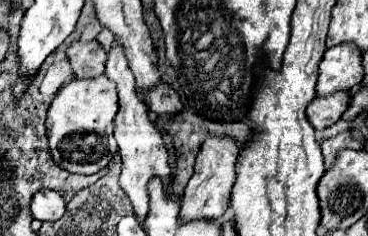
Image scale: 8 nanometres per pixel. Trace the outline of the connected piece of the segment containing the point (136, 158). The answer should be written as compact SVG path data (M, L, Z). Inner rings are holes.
M117 39L113 41L111 51L107 53L105 75L111 81L115 81L117 93L119 93L119 111L113 119L113 133L115 133L115 139L117 139L117 145L119 145L119 157L121 157L119 185L127 193L127 197L131 199L137 217L145 217L147 211L149 211L149 197L147 197L147 189L145 189L147 179L151 179L153 175L159 175L167 183L167 179L171 175L169 165L167 165L167 145L163 141L161 131L149 119L145 103L141 103L141 99L137 95L135 77L129 69L129 63L127 63L127 57L125 57L125 47Z

